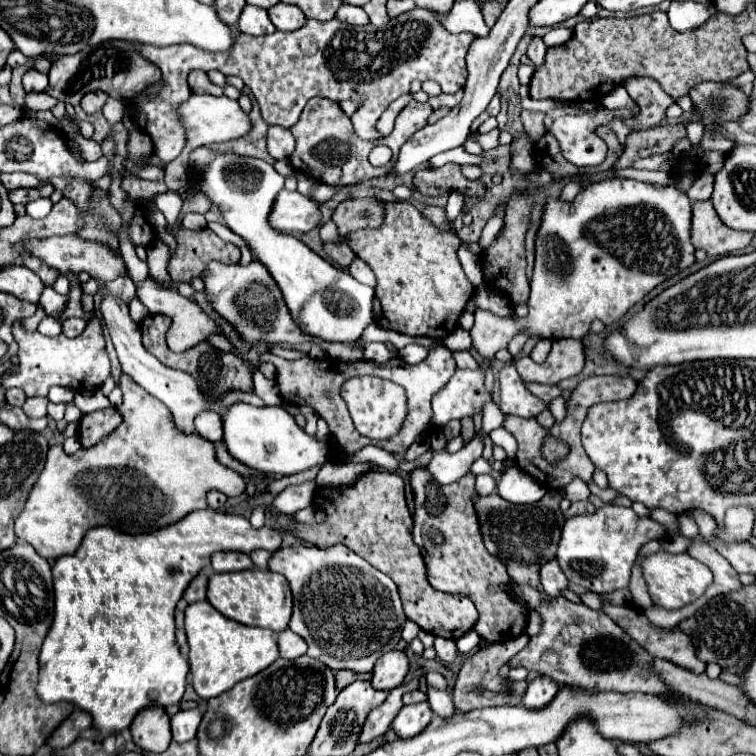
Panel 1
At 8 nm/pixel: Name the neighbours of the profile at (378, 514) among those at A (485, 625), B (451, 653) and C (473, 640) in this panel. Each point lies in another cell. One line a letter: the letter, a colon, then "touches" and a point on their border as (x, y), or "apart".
A: touches (432, 585)
B: touches (446, 637)
C: touches (464, 634)

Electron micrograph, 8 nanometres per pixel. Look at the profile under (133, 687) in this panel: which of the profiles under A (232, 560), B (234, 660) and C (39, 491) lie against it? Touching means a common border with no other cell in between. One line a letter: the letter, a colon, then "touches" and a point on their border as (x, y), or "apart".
A: touches (226, 550)
B: touches (189, 668)
C: touches (173, 522)

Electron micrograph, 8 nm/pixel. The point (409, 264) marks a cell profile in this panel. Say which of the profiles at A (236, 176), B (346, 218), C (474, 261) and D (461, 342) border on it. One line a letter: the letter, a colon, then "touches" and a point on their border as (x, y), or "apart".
A: touches (372, 305)
B: touches (352, 231)
C: touches (462, 268)
D: touches (450, 332)

